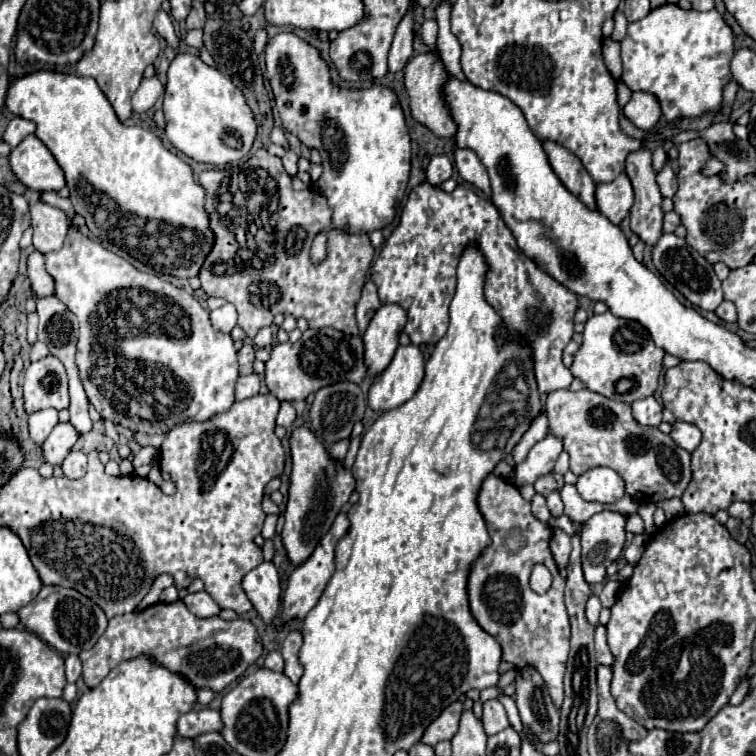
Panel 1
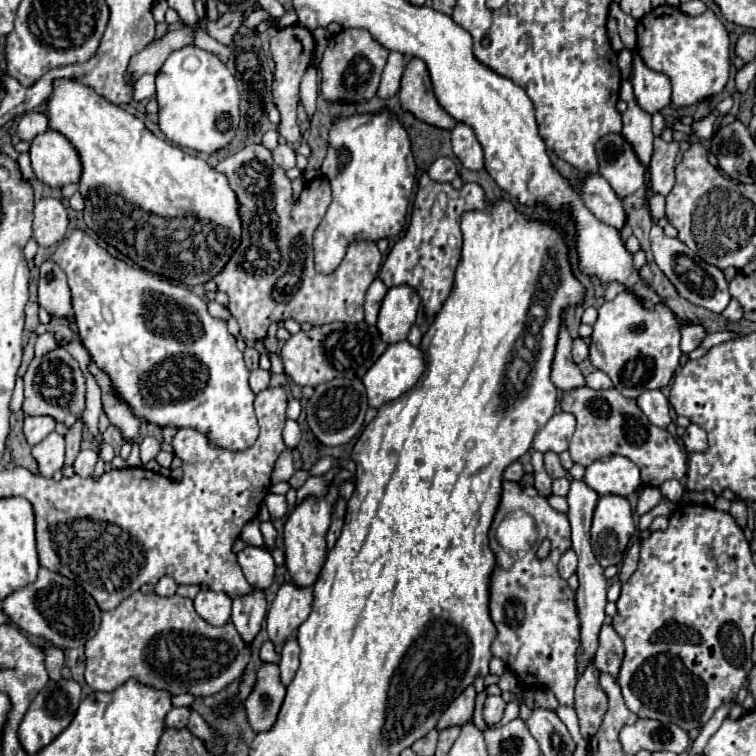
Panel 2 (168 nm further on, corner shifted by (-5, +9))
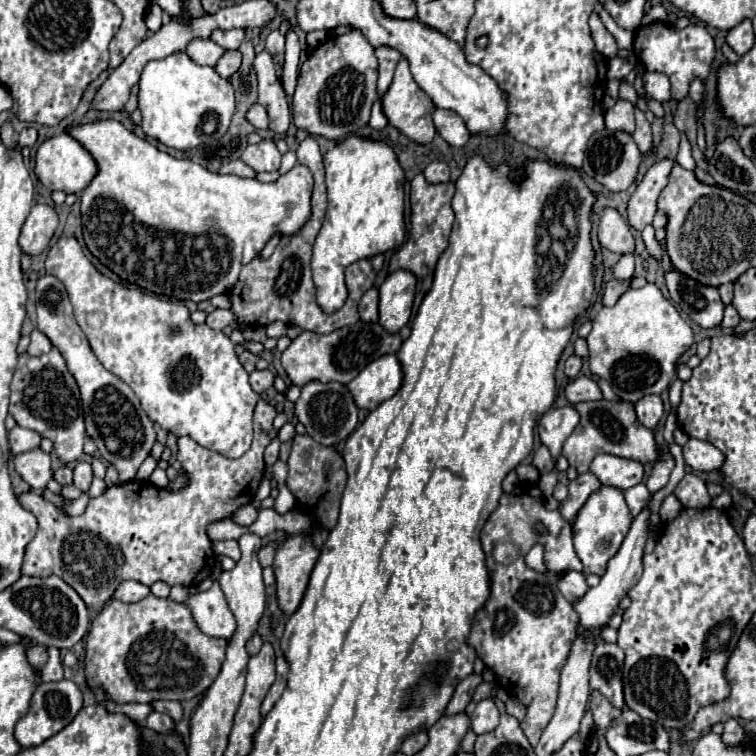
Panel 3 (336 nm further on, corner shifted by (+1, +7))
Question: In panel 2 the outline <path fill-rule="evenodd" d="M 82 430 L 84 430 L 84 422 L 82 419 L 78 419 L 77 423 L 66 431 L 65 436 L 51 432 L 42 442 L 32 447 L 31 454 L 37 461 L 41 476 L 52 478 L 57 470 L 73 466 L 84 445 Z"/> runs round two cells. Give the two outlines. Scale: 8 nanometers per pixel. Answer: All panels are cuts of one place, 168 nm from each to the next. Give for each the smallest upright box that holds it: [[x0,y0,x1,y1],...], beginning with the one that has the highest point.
[[64,419,84,467],[31,432,65,478]]

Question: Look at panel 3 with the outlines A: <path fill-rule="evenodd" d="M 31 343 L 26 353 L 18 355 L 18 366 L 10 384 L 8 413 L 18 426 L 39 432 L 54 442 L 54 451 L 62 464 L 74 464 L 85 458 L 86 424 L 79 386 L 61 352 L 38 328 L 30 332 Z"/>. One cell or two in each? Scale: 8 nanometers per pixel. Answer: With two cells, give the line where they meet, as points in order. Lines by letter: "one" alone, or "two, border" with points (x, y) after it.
A: two, border (53, 346), (48, 352), (40, 355), (34, 356), (25, 353)

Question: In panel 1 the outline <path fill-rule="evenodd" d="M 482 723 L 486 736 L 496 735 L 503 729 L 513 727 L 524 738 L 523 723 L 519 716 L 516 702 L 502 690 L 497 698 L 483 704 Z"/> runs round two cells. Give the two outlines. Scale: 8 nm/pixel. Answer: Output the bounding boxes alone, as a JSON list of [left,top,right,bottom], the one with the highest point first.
[[497,690,525,738],[482,698,511,736]]

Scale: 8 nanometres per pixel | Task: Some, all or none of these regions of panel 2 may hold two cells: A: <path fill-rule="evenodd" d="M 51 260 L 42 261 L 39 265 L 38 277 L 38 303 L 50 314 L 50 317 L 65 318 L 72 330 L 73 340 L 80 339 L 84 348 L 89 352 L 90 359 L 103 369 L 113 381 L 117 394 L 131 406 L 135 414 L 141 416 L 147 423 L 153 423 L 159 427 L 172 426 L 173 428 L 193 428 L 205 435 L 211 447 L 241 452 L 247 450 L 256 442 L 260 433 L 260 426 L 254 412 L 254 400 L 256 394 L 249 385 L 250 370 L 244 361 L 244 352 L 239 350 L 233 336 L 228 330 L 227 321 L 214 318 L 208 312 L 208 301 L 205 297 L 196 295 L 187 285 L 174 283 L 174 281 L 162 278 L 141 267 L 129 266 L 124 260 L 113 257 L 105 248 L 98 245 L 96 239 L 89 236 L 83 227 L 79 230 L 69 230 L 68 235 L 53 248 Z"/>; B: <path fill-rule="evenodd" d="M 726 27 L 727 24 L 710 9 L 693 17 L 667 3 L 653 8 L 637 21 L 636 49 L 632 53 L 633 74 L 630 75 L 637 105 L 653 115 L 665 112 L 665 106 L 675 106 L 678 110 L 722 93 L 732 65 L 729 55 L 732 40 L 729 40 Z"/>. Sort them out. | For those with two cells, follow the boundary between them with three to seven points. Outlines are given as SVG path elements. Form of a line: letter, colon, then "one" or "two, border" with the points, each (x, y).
A: two, border (51, 261), (60, 268), (66, 277), (79, 337)
B: two, border (633, 51), (640, 56), (647, 66), (667, 76), (671, 87), (671, 105)

